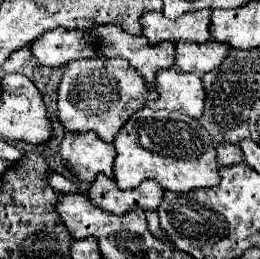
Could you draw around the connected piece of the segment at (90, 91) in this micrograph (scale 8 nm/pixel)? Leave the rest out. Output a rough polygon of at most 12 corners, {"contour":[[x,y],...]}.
{"contour":[[123,59],[69,63],[59,121],[113,143],[157,91]]}

